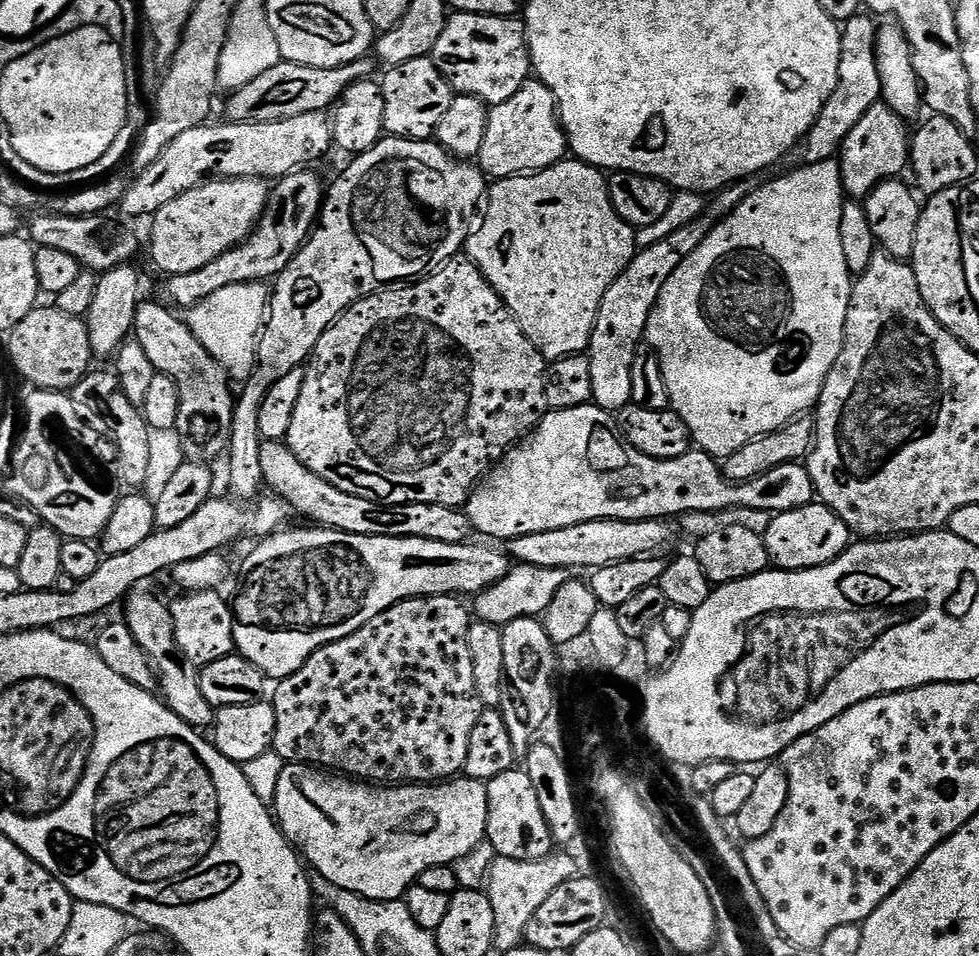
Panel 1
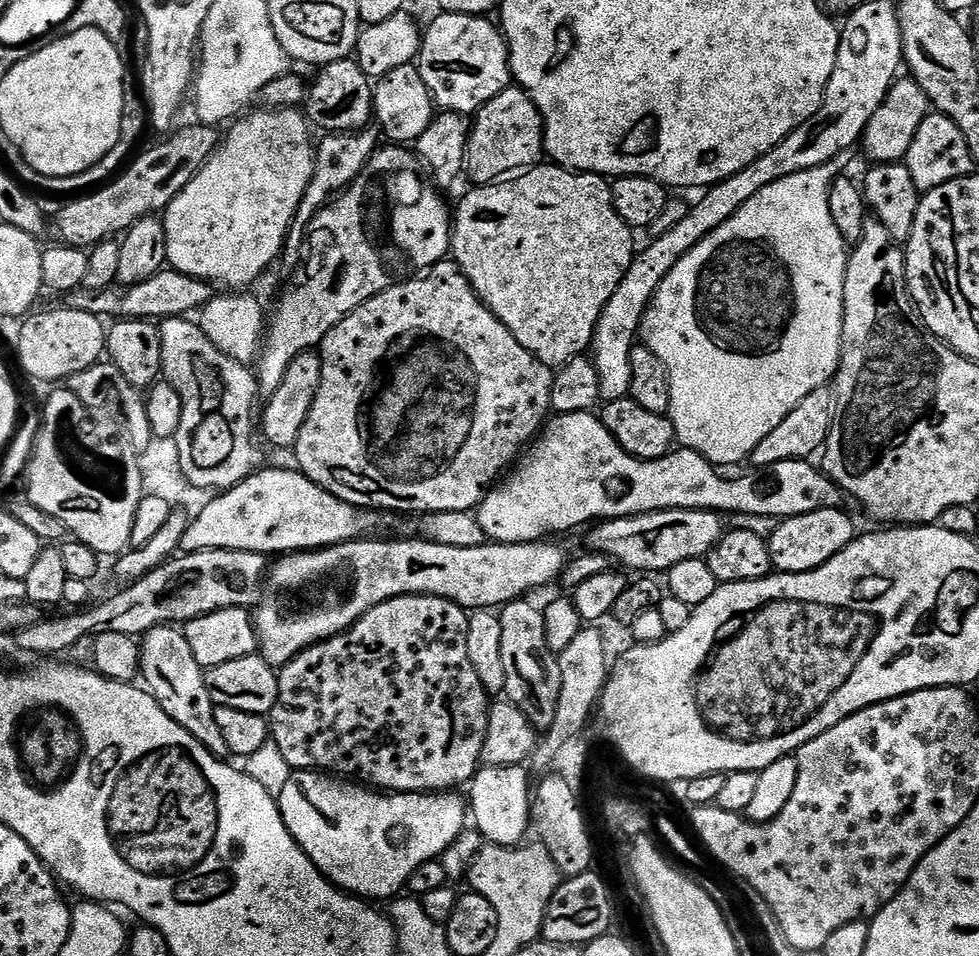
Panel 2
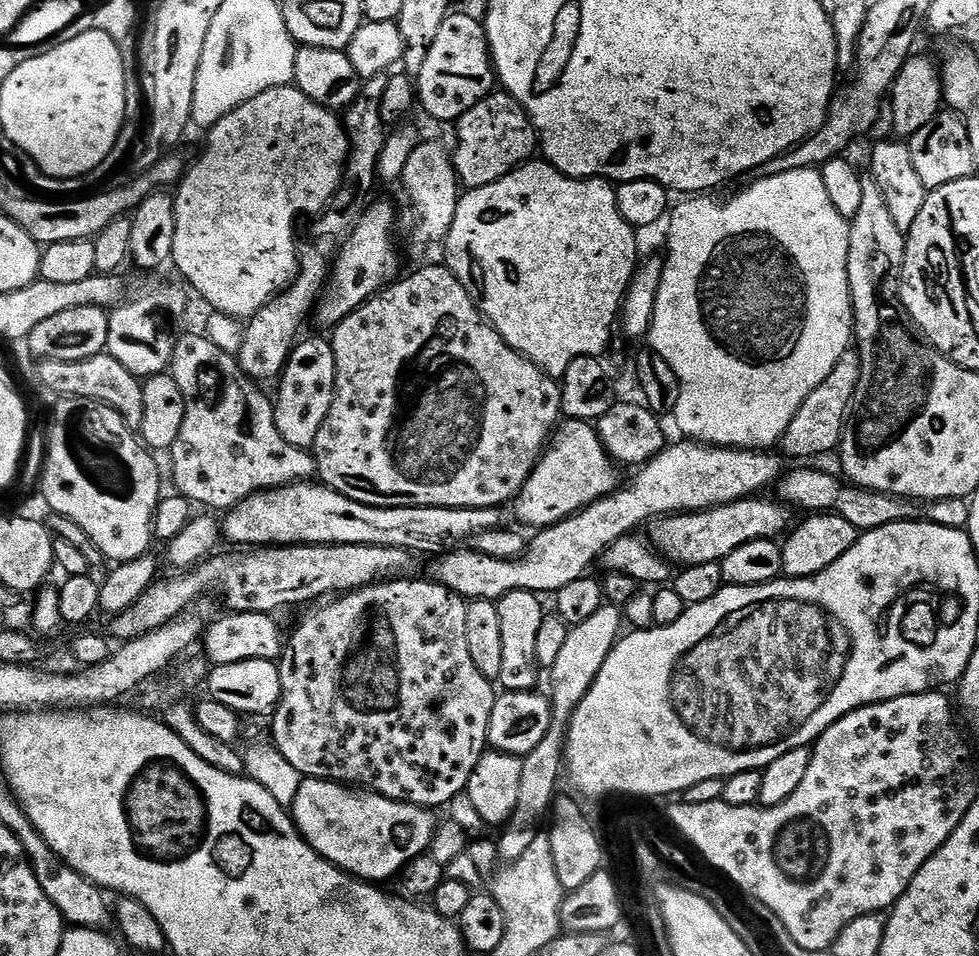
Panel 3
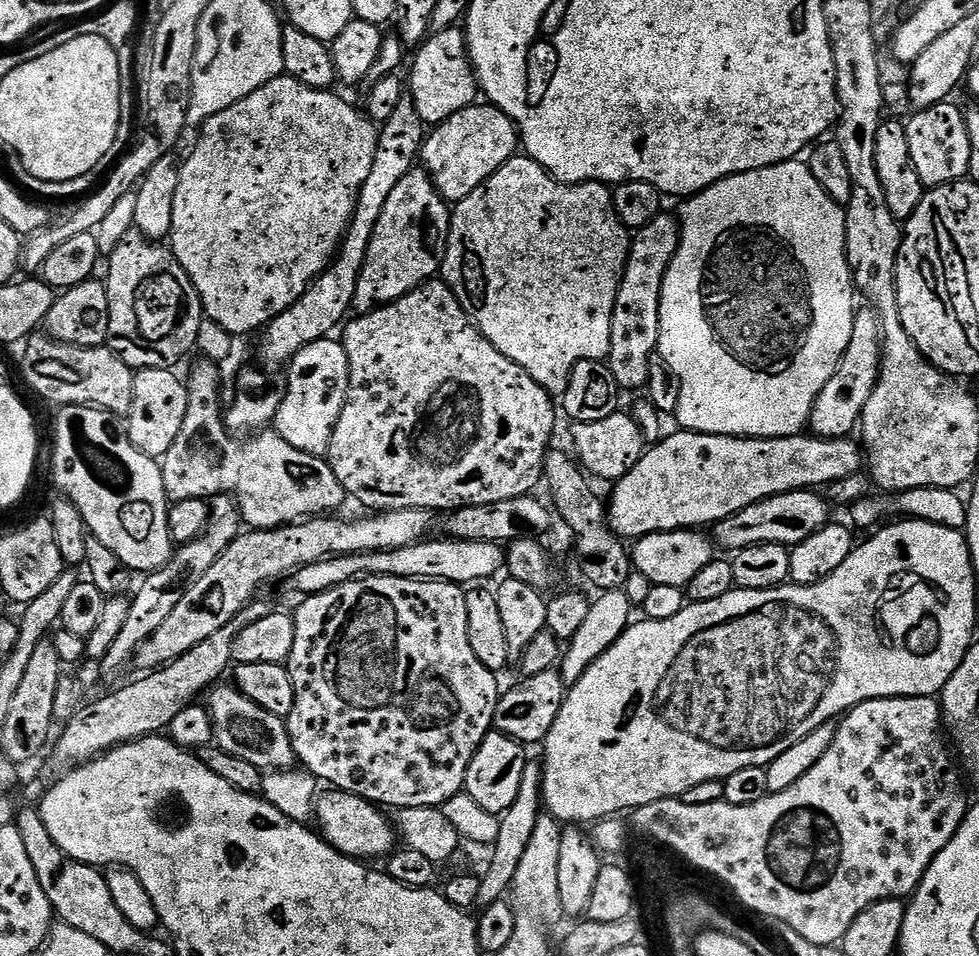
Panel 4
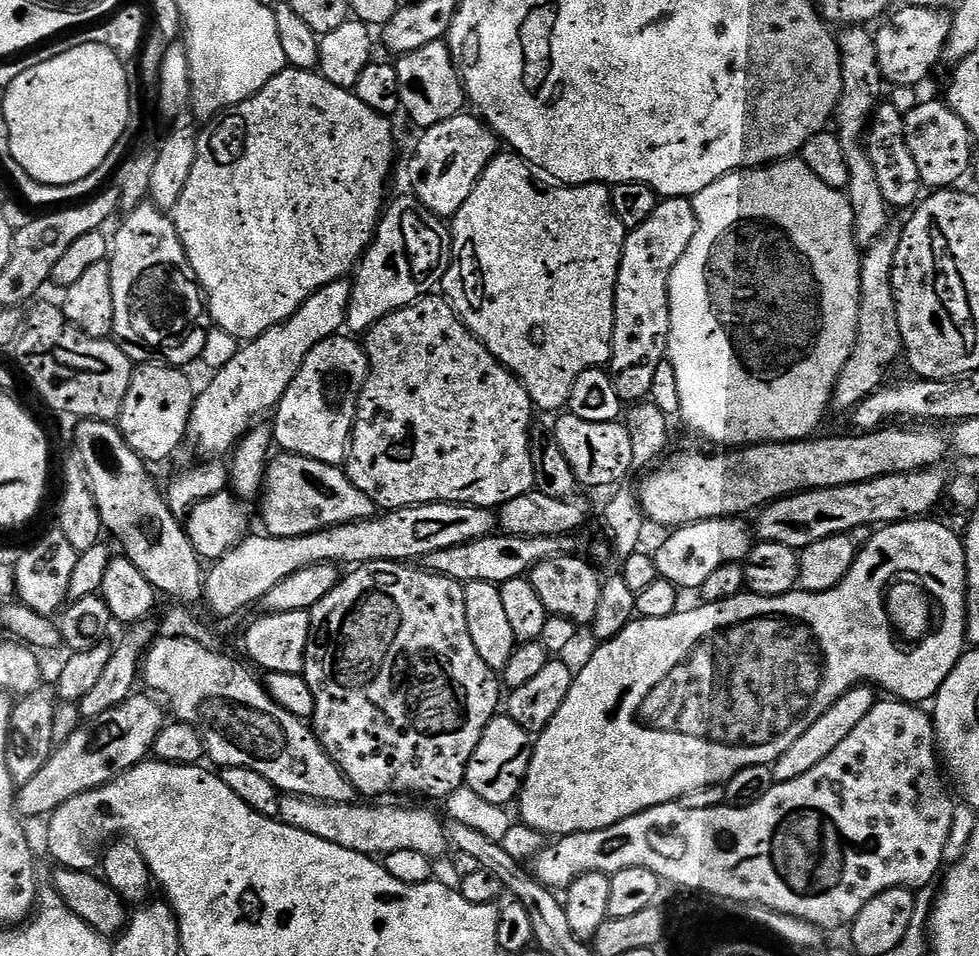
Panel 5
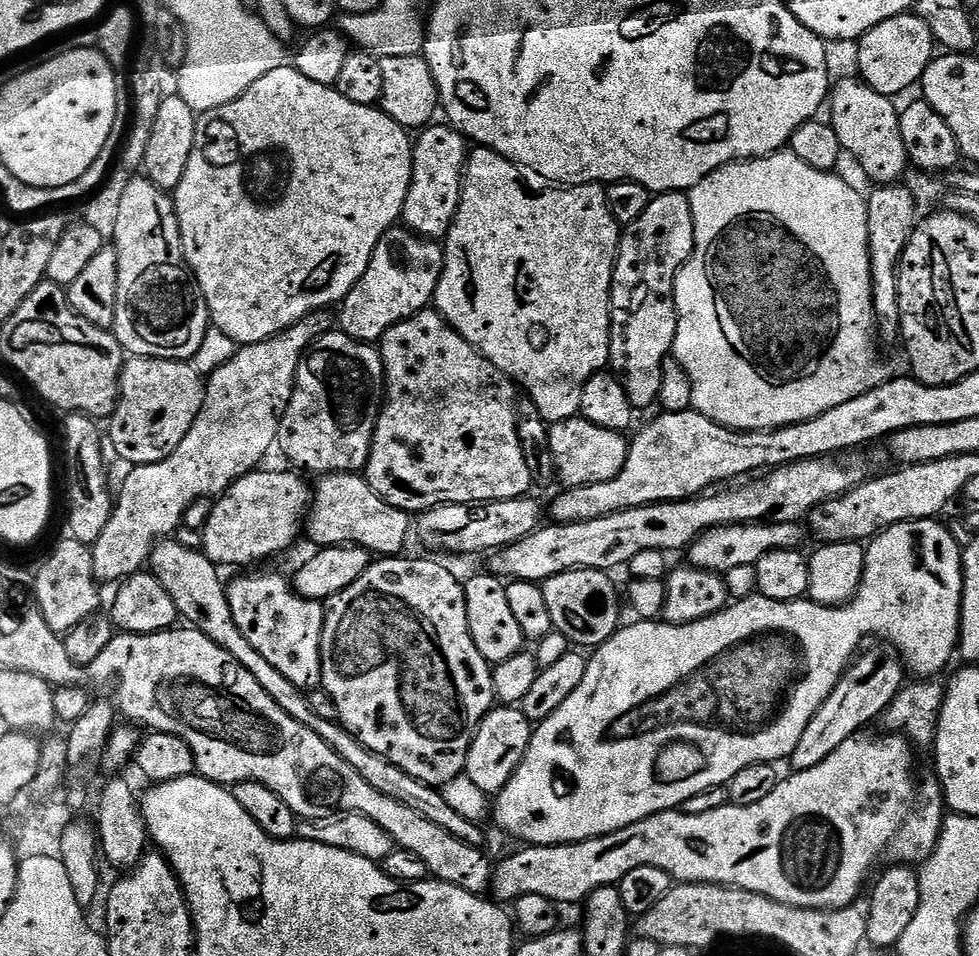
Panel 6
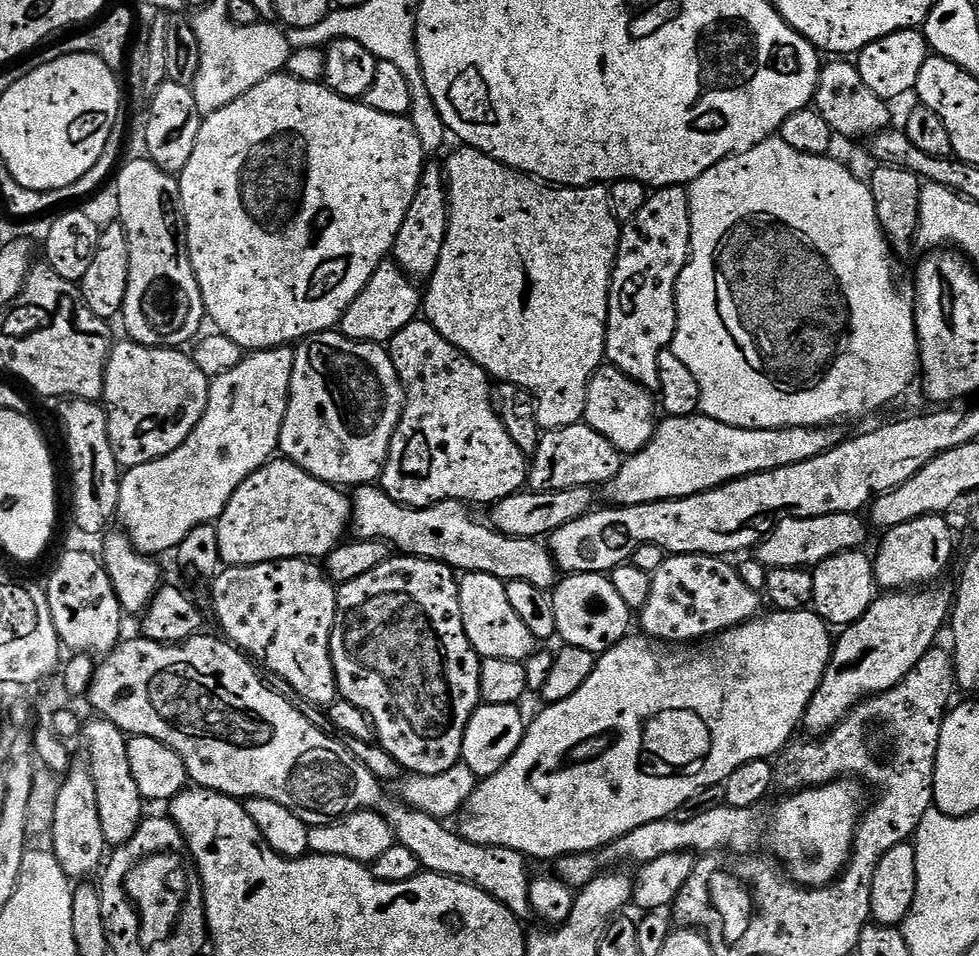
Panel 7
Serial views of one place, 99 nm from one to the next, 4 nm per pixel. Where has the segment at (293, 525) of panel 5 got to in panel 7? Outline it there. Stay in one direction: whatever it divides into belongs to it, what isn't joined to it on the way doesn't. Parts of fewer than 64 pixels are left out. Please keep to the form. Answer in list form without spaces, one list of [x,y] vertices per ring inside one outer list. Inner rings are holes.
[[[362,484],[355,489],[351,497],[352,523],[351,531],[357,540],[385,540],[397,553],[406,556],[419,556],[422,560],[436,560],[446,564],[457,573],[481,572],[490,574],[502,581],[525,580],[539,588],[553,589],[558,583],[558,569],[552,553],[539,539],[527,540],[517,536],[502,534],[491,523],[475,520],[469,509],[459,500],[444,500],[430,508],[407,508],[404,504],[394,502],[384,493],[384,489],[376,484]]]

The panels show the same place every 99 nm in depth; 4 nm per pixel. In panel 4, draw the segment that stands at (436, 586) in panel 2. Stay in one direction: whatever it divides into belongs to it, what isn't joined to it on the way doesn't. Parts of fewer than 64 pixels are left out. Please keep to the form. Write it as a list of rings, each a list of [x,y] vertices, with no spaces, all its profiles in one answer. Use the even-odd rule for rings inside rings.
[[[676,430],[673,436],[665,438],[661,444],[656,444],[647,449],[644,457],[639,460],[634,466],[634,470],[630,470],[630,474],[626,474],[621,480],[615,481],[612,492],[612,504],[607,505],[608,523],[621,538],[639,538],[646,534],[654,534],[655,532],[677,532],[679,528],[689,530],[700,530],[708,524],[715,526],[718,521],[730,518],[734,514],[738,514],[738,510],[746,510],[746,506],[754,506],[754,502],[762,502],[771,496],[778,494],[786,494],[787,492],[803,492],[805,490],[820,490],[823,489],[823,484],[836,484],[839,480],[848,480],[855,474],[859,468],[865,463],[866,456],[862,451],[859,443],[855,444],[855,439],[845,438],[842,440],[827,440],[821,436],[811,434],[801,434],[798,436],[783,436],[782,438],[766,438],[760,439],[759,436],[719,436],[718,434],[706,434],[705,432],[689,432],[687,430]]]

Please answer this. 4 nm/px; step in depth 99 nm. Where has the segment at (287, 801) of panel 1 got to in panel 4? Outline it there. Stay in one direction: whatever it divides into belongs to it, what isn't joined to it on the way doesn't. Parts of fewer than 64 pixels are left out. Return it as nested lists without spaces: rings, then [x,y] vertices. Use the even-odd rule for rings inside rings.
[[[328,790],[328,793],[321,800],[319,797],[314,804],[314,820],[315,823],[320,823],[319,831],[325,841],[333,844],[342,854],[365,862],[372,862],[375,856],[387,857],[397,847],[397,829],[393,821],[384,816],[387,816],[385,809],[370,803],[369,800],[363,800],[360,796],[339,790]]]

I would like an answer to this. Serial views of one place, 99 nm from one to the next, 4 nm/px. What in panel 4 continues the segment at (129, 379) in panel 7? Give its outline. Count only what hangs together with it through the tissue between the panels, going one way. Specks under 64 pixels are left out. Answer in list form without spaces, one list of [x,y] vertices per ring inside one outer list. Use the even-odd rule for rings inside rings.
[[[171,368],[142,369],[132,377],[134,394],[126,427],[130,442],[147,456],[163,458],[166,455],[170,446],[174,446],[178,430],[182,430],[182,422],[188,413],[188,385],[175,374]]]

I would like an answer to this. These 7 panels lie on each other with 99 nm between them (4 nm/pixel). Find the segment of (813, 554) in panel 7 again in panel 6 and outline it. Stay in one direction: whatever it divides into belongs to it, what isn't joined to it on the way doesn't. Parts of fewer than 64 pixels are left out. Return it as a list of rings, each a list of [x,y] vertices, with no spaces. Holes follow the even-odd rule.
[[[757,522],[754,524],[728,524],[725,528],[711,528],[703,532],[693,544],[688,545],[687,563],[694,568],[710,570],[711,572],[726,573],[738,566],[750,566],[762,558],[762,554],[770,554],[770,550],[783,548],[799,549],[806,532],[799,523],[769,524]]]

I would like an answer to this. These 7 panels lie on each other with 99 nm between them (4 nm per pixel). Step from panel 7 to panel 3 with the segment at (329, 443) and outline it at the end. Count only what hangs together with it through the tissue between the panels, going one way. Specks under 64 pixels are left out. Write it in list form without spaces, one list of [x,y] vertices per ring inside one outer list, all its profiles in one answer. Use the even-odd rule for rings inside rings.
[[[301,339],[292,349],[278,387],[280,393],[274,396],[274,407],[282,438],[286,438],[290,446],[311,449],[318,430],[322,430],[322,422],[326,422],[326,414],[330,414],[330,406],[336,401],[336,363],[331,343],[327,339]]]

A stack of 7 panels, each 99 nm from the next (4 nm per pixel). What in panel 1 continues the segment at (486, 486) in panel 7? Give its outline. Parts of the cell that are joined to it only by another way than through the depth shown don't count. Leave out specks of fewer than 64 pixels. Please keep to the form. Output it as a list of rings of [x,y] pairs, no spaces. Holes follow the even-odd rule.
[[[453,258],[415,282],[408,282],[403,286],[389,286],[373,292],[370,296],[363,296],[324,331],[307,361],[304,389],[298,398],[298,406],[294,408],[294,418],[290,422],[286,443],[300,464],[305,464],[311,472],[318,474],[318,478],[330,482],[330,486],[338,486],[338,490],[346,494],[370,498],[383,504],[426,502],[463,509],[476,485],[499,464],[505,451],[531,434],[540,424],[540,419],[550,411],[549,375],[549,361],[536,349],[534,342],[526,338],[522,326],[518,326],[514,314],[505,306],[494,286],[486,282],[482,270],[478,270],[472,260]]]

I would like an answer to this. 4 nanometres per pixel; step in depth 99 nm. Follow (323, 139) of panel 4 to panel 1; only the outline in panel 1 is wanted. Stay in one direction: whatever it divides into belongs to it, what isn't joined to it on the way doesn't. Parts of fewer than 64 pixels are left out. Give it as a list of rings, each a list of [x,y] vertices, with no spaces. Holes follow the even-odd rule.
[[[212,178],[162,206],[150,220],[153,262],[168,276],[190,274],[247,240],[268,206],[270,188],[264,184],[267,183],[260,178]]]

